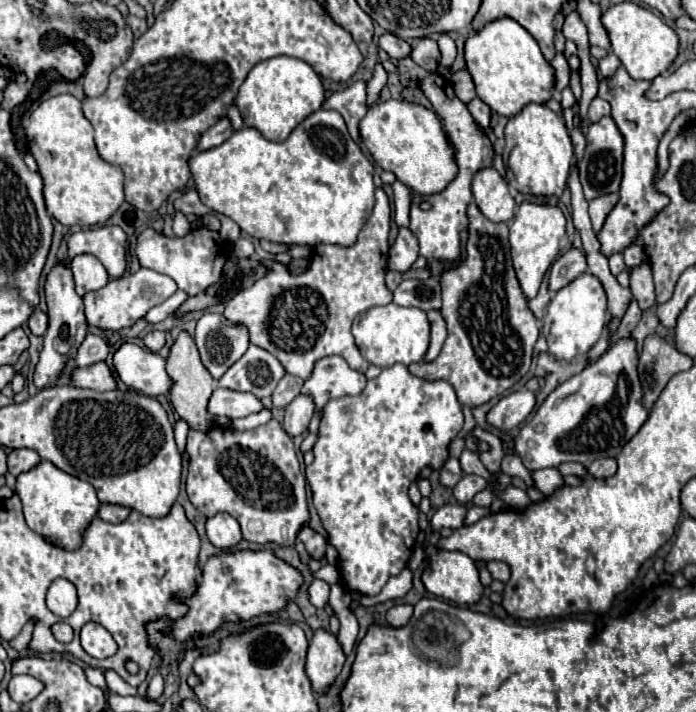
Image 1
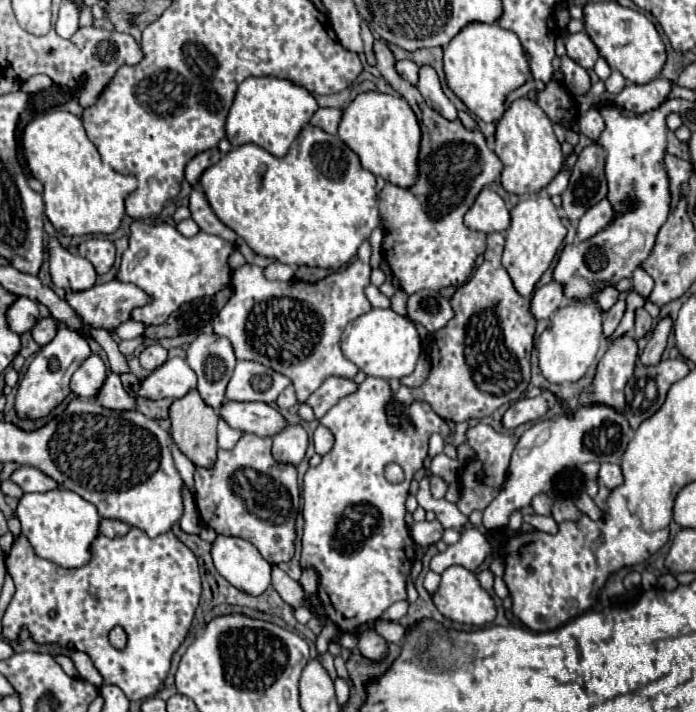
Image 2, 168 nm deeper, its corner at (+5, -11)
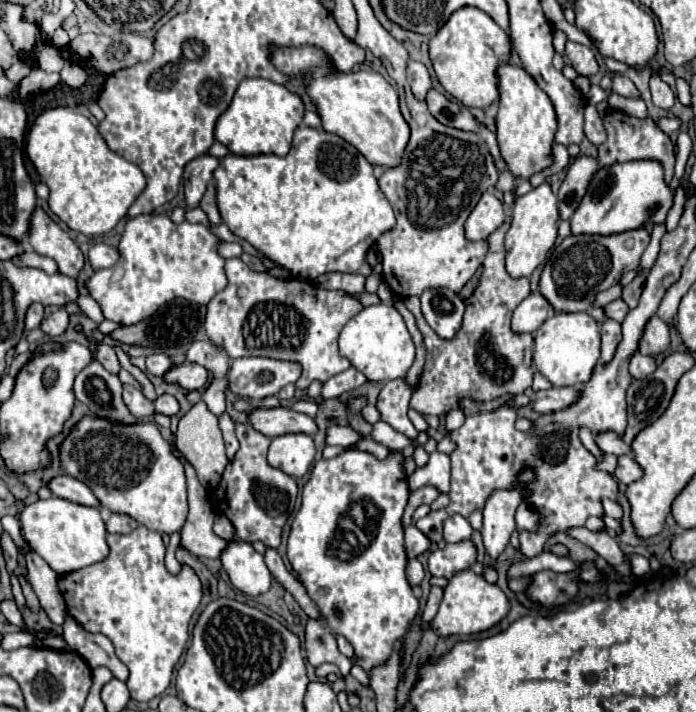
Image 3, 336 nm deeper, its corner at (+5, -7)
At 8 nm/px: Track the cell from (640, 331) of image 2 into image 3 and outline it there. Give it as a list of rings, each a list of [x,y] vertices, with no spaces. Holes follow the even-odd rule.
[[[654,315],[644,327],[644,333],[640,339],[640,353],[642,355],[658,355],[658,353],[666,351],[668,345],[670,345],[668,325]]]

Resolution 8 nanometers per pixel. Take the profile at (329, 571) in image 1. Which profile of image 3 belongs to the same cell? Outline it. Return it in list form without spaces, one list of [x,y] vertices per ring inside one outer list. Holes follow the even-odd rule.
[[[230,541],[220,555],[220,561],[230,583],[242,593],[256,597],[270,589],[272,575],[264,557],[250,543]]]

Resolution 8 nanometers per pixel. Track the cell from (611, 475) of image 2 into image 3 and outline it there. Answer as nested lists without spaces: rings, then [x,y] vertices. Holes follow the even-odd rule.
[[[620,455],[620,457],[618,457],[616,471],[614,471],[614,477],[616,477],[620,483],[628,485],[628,483],[632,483],[632,481],[636,481],[636,479],[642,477],[642,469],[638,467],[638,463],[634,461],[632,455]]]

